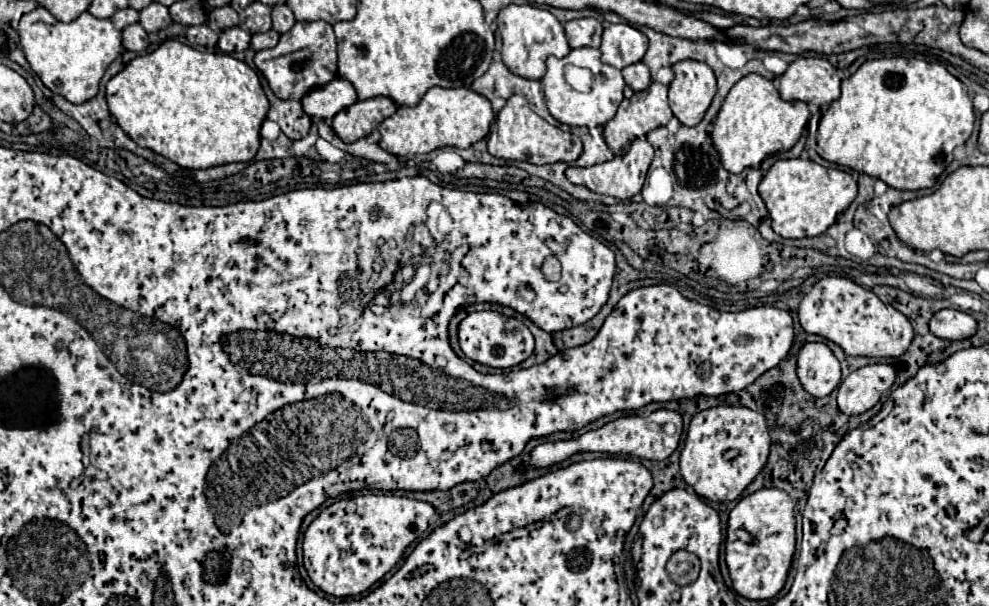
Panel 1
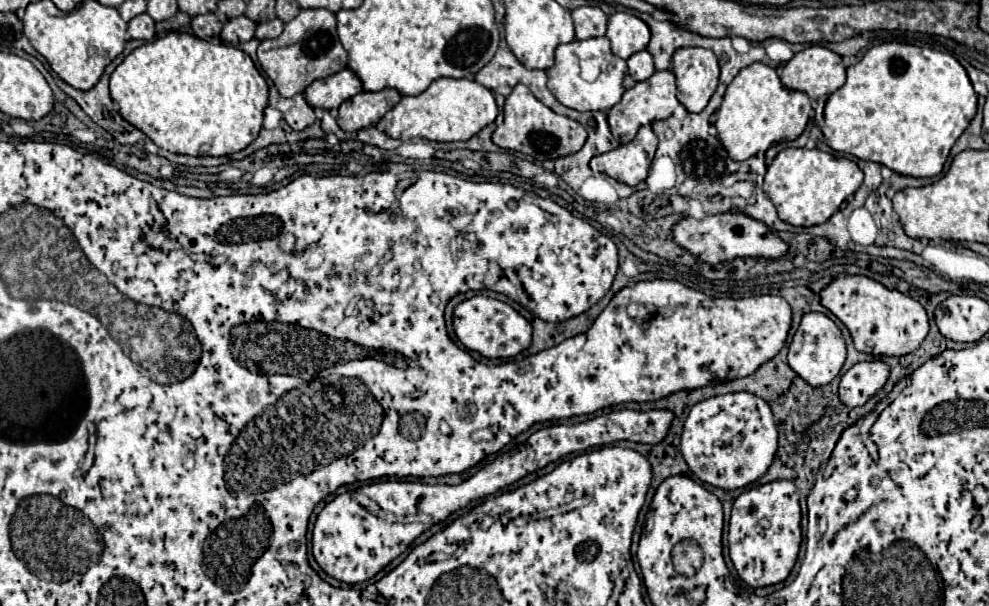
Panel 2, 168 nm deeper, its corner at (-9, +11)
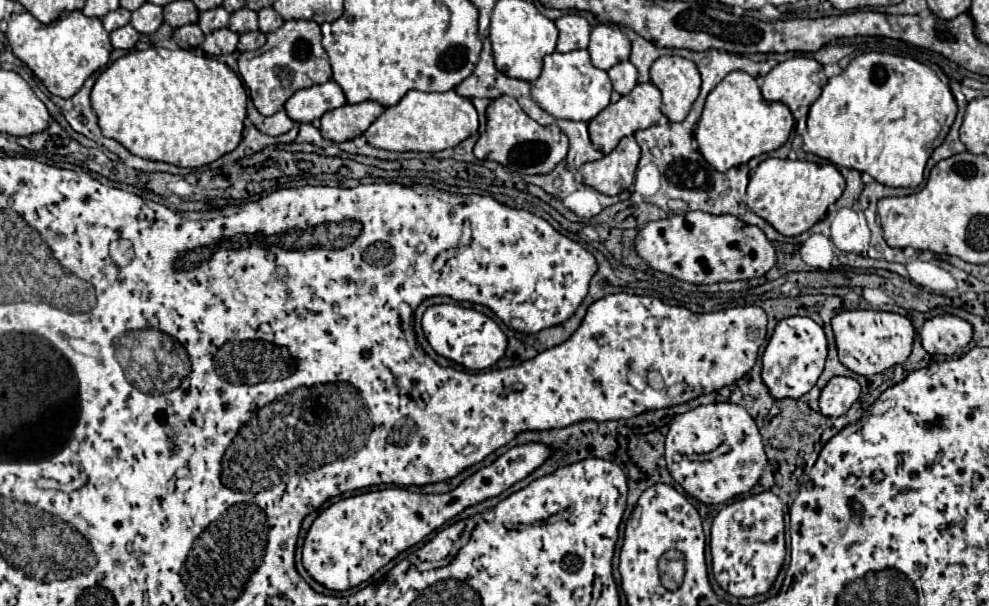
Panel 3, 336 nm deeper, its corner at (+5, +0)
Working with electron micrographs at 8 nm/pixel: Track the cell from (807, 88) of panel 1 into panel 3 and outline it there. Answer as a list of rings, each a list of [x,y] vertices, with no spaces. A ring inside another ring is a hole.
[[[792,58],[792,60],[786,60],[786,62],[780,62],[776,64],[762,80],[762,96],[768,100],[768,102],[782,102],[786,104],[790,110],[796,110],[800,106],[810,106],[814,100],[818,100],[820,92],[822,92],[822,86],[828,82],[824,70],[822,70],[822,64],[818,64],[816,60],[812,58]]]

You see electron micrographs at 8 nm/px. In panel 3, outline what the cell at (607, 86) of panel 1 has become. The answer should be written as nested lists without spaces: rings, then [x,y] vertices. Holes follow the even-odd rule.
[[[572,50],[568,54],[552,52],[544,58],[544,70],[538,80],[532,82],[532,100],[552,114],[554,118],[564,120],[592,120],[608,104],[612,94],[612,82],[608,74],[590,62],[588,50]]]

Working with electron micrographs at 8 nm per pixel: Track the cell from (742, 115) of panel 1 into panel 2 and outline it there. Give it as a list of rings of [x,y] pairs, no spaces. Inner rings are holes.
[[[764,63],[744,67],[728,85],[724,101],[716,111],[716,129],[722,145],[734,161],[744,161],[764,153],[770,145],[798,139],[812,115],[812,101],[802,91],[792,91],[782,85],[776,69]]]

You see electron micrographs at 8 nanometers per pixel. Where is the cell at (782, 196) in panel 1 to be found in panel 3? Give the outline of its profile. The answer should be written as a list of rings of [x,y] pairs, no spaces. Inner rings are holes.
[[[766,158],[750,174],[746,204],[754,214],[770,222],[784,236],[798,236],[820,222],[828,206],[832,206],[844,192],[844,178],[832,164],[814,164],[802,160]]]

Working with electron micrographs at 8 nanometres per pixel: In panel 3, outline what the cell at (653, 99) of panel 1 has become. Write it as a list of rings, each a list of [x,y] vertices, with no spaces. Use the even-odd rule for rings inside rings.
[[[652,82],[636,84],[636,88],[630,94],[624,94],[616,104],[608,104],[596,118],[592,118],[588,122],[588,134],[590,134],[592,146],[596,150],[600,150],[602,154],[612,152],[618,146],[620,138],[630,136],[630,134],[634,134],[638,130],[644,130],[644,128],[654,126],[662,118],[660,104],[662,104],[660,90]]]

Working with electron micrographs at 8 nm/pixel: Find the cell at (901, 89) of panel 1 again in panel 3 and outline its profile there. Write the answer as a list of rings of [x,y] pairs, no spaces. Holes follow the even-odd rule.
[[[868,52],[850,60],[848,68],[830,78],[820,98],[809,108],[807,128],[802,134],[804,150],[830,160],[836,166],[868,172],[884,186],[916,188],[924,180],[924,166],[938,148],[956,118],[956,100],[936,72],[912,58]]]

